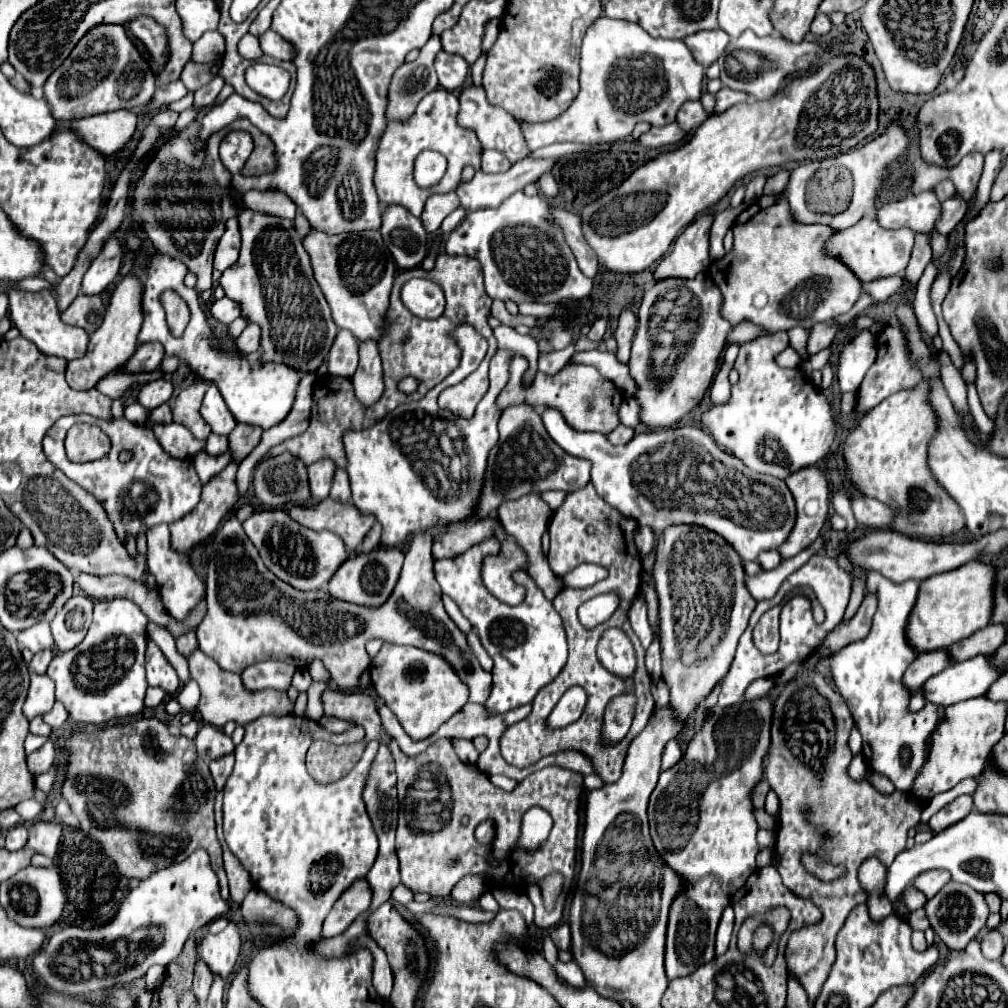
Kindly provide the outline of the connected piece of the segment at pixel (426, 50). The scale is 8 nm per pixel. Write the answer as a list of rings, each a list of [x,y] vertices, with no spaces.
[[[432,36],[428,44],[420,50],[420,56],[404,64],[396,70],[392,84],[390,84],[390,104],[388,104],[388,118],[402,122],[408,120],[416,104],[432,90],[438,88],[438,76],[434,70],[434,58],[442,50],[440,38]]]

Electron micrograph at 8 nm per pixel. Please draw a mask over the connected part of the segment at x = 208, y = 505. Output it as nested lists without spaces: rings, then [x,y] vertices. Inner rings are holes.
[[[228,464],[218,476],[214,476],[204,488],[202,488],[202,500],[200,504],[182,520],[178,520],[176,524],[170,524],[170,542],[172,548],[176,552],[190,552],[192,548],[196,548],[200,542],[206,542],[216,528],[220,526],[220,522],[230,514],[230,510],[234,508],[234,504],[238,502],[238,488],[236,488],[236,470],[238,464]]]

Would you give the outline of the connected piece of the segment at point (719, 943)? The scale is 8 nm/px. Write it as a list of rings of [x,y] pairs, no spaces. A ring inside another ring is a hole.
[[[728,906],[722,914],[718,934],[716,934],[716,956],[724,954],[728,950],[728,942],[730,942],[730,936],[732,936],[732,926],[734,926],[734,912]]]

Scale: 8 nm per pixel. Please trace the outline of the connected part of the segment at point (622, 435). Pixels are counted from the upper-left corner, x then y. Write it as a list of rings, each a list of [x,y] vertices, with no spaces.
[[[618,426],[616,430],[612,430],[612,432],[608,434],[608,438],[612,440],[612,444],[624,444],[624,442],[628,442],[632,436],[634,436],[634,430],[632,430],[632,428],[624,428],[624,426]]]

